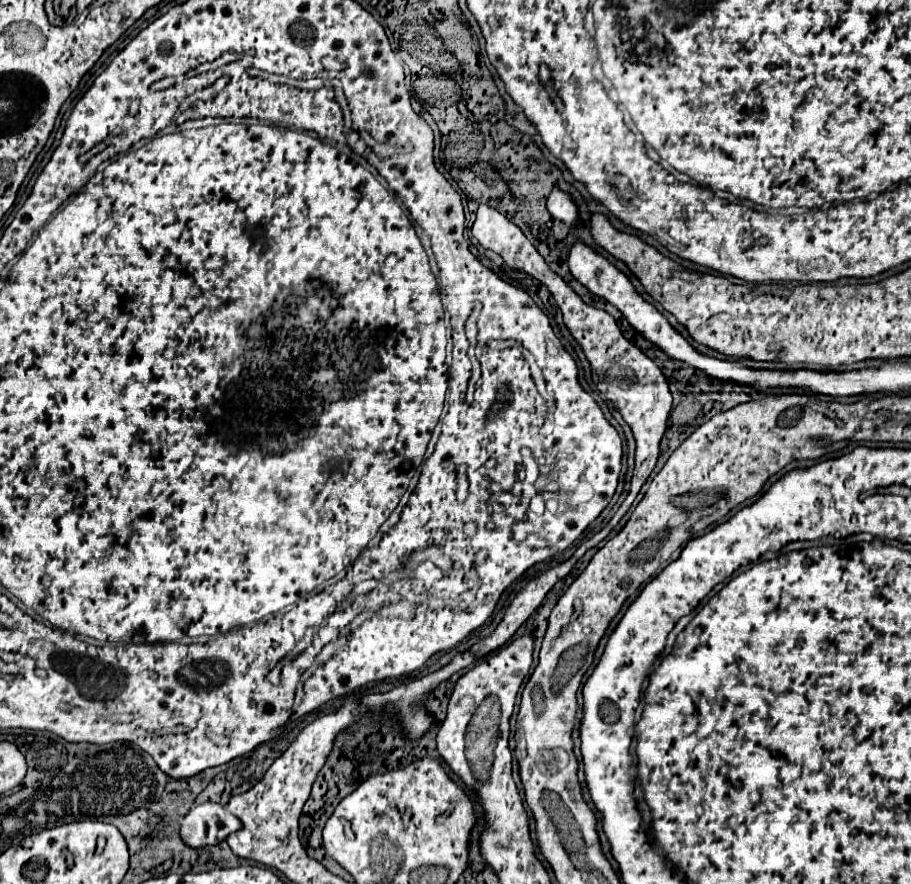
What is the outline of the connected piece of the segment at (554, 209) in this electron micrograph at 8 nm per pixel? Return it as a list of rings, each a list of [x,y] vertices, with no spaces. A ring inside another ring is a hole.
[[[553,188],[547,200],[547,210],[551,212],[553,218],[565,222],[567,226],[573,226],[579,222],[579,212],[577,212],[575,202],[567,194],[563,194],[559,188]]]

